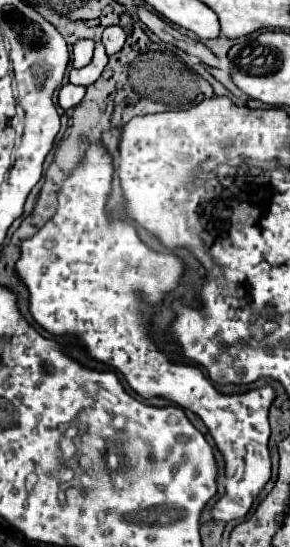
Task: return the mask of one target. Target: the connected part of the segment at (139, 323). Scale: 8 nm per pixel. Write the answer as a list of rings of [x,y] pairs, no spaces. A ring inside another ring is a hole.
[[[94,142],[88,148],[82,166],[64,180],[62,190],[58,194],[58,210],[54,218],[50,218],[40,228],[38,234],[22,242],[22,254],[20,254],[20,260],[16,262],[16,272],[18,276],[22,276],[22,280],[30,290],[30,312],[34,320],[52,334],[78,336],[78,340],[84,344],[84,348],[92,358],[108,364],[114,370],[120,370],[126,376],[132,390],[136,390],[142,398],[164,396],[176,402],[178,406],[196,412],[208,426],[226,462],[226,496],[214,504],[212,514],[216,520],[224,520],[224,522],[242,520],[272,476],[272,460],[268,450],[268,438],[270,438],[268,408],[270,408],[270,402],[274,400],[274,390],[270,386],[264,386],[244,394],[220,394],[210,384],[210,380],[202,374],[202,370],[190,364],[180,364],[170,360],[148,338],[146,326],[144,326],[148,318],[148,302],[154,304],[165,294],[174,291],[181,284],[185,266],[182,258],[176,254],[170,254],[170,252],[156,254],[154,250],[150,250],[139,238],[134,226],[124,222],[110,222],[108,210],[106,210],[106,196],[110,194],[112,172],[114,168],[112,168],[110,154],[104,150],[100,142]],[[136,292],[142,294],[144,300],[138,300]]]

